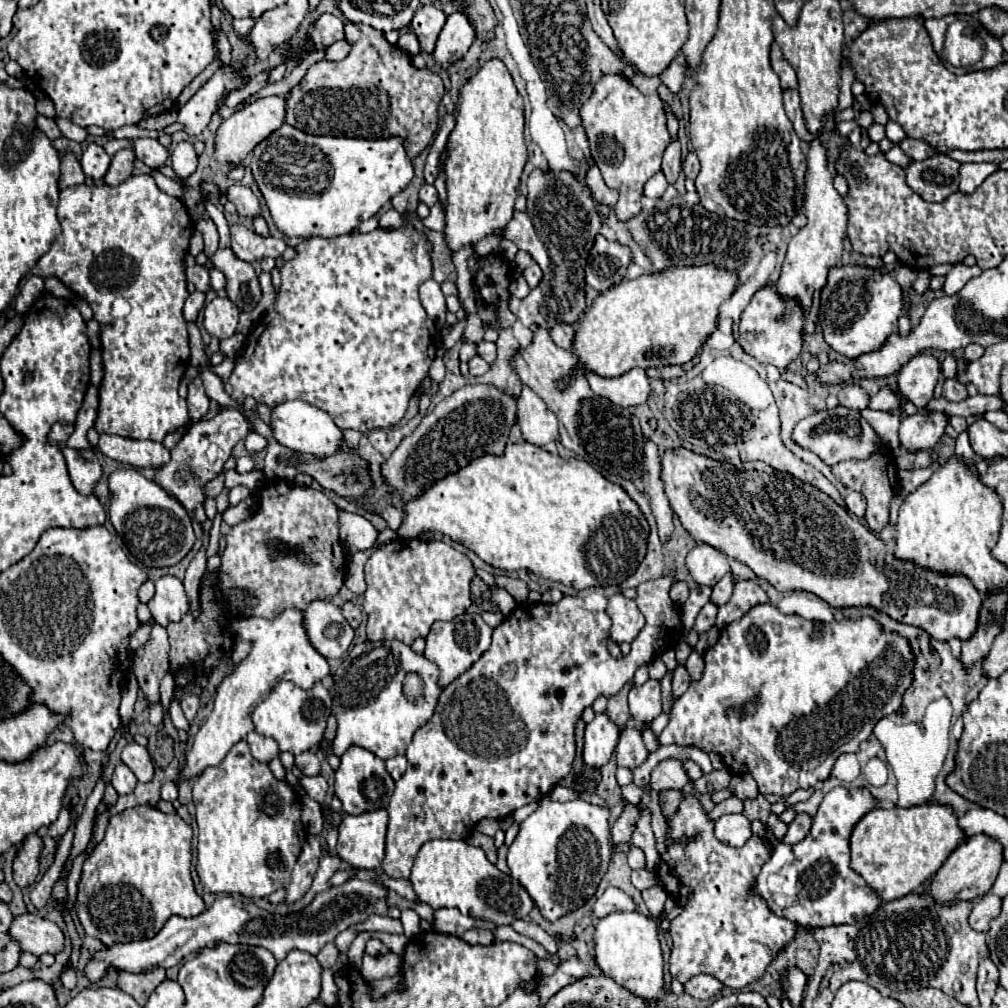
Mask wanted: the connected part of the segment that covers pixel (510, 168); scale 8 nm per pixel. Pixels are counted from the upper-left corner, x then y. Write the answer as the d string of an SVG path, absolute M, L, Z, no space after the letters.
M488 60L462 88L462 98L456 108L456 126L448 138L448 158L444 162L448 206L446 206L446 244L452 252L464 246L474 246L478 240L500 232L514 214L514 200L518 196L520 174L526 164L526 142L524 142L524 112L518 106L518 92L500 60Z

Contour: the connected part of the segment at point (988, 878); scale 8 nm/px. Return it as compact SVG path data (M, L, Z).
M974 834L968 836L964 844L960 844L944 862L944 866L936 872L936 876L930 880L928 886L928 894L942 902L942 904L950 904L954 900L974 900L984 896L1000 870L1004 856L1002 856L1002 844L996 838L990 838L986 834Z

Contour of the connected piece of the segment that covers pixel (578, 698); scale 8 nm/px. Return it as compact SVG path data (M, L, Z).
M668 574L668 576L662 576L658 580L650 580L650 582L644 582L636 588L638 592L638 598L636 598L636 604L638 608L642 610L644 618L646 618L646 624L644 628L640 630L640 634L634 638L632 642L632 652L624 658L612 658L608 648L606 648L606 642L608 642L611 620L605 611L590 612L584 608L584 600L578 598L578 596L564 596L560 602L556 604L544 604L544 602L538 602L538 604L518 604L510 616L504 618L504 622L500 626L494 628L492 632L492 644L490 648L478 658L478 662L472 664L472 668L468 672L464 672L460 678L456 678L448 688L442 690L440 698L438 698L438 706L436 706L436 712L434 716L422 726L416 730L408 750L406 750L406 758L408 758L408 770L406 774L396 782L396 790L390 798L390 806L388 806L388 834L386 834L386 856L382 860L382 870L386 872L386 876L390 878L408 878L410 876L410 868L414 864L414 858L418 854L418 850L422 848L422 844L430 842L430 840L436 840L436 838L452 838L452 840L464 840L468 838L468 834L476 828L476 824L484 818L494 818L494 820L502 820L506 816L510 816L516 808L522 808L530 802L540 802L544 796L548 796L548 792L572 770L572 764L574 764L574 758L576 758L576 742L574 742L574 726L576 726L576 720L582 716L584 708L586 706L592 706L592 702L598 698L598 696L614 696L626 682L632 680L634 672L638 666L642 664L648 664L652 662L656 656L662 654L662 650L668 648L668 642L678 642L678 636L682 634L682 620L680 620L680 612L674 608L674 604L670 602L670 586L676 582L674 574Z

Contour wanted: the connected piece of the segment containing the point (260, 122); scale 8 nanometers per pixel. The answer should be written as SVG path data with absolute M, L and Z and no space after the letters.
M270 96L270 98L260 98L256 102L246 104L242 110L222 120L220 128L214 134L214 158L218 162L240 164L240 160L244 160L244 156L248 156L256 144L260 144L266 136L278 130L278 126L282 126L284 110L286 110L286 100L280 96Z

